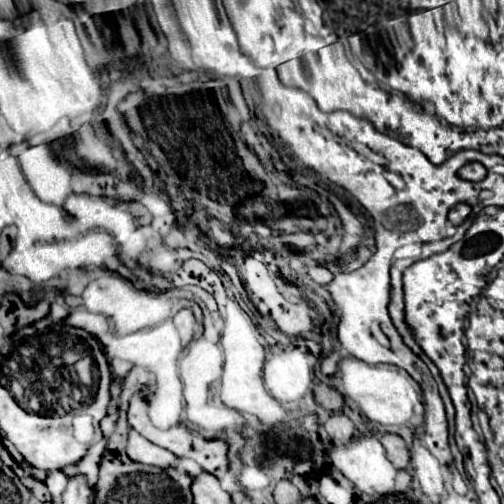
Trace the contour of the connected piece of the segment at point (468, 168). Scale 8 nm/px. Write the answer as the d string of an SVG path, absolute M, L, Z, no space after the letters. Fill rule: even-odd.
M469 162L459 170L459 176L471 182L481 182L487 176L487 168L481 162Z

